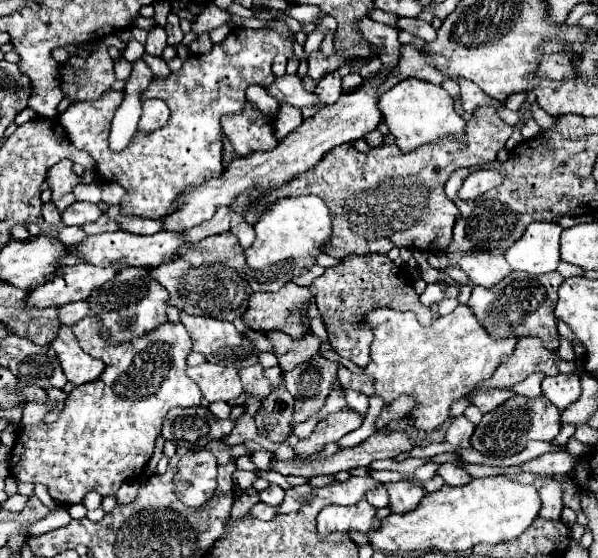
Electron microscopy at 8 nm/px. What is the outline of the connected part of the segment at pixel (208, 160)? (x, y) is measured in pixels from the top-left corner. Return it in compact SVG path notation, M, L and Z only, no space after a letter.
M272 21L270 29L232 29L232 33L218 45L212 47L206 55L190 55L188 61L182 65L180 71L170 73L168 77L154 77L146 91L142 91L140 101L146 99L162 99L170 107L170 119L162 129L156 129L156 133L142 133L138 131L126 149L112 151L108 147L108 135L110 135L110 121L114 117L114 111L120 107L124 99L124 91L108 91L96 101L76 101L72 103L62 115L60 123L68 133L68 139L74 147L88 151L96 161L96 171L104 181L116 181L126 193L120 203L122 215L134 215L144 219L158 219L174 211L176 201L180 195L186 193L188 187L200 187L212 177L222 175L222 129L220 129L220 117L228 113L238 113L244 107L244 91L248 85L270 85L274 81L272 75L272 61L278 53L290 57L292 51L292 39L294 33L288 29L282 21Z

